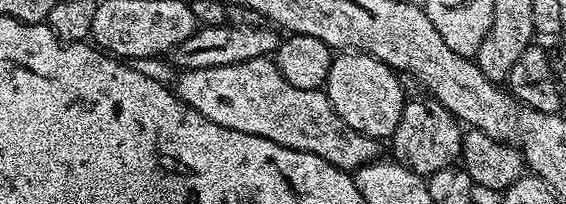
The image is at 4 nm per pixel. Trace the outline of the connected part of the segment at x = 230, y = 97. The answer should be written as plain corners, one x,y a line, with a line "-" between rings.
268,57
222,67
183,70
175,78
174,92
194,111
222,127
246,131
246,135
258,135
294,151
318,155
339,169
355,171
382,157
381,142
354,131
354,127
344,122
332,110
327,92
299,89
294,83
286,83
275,60

